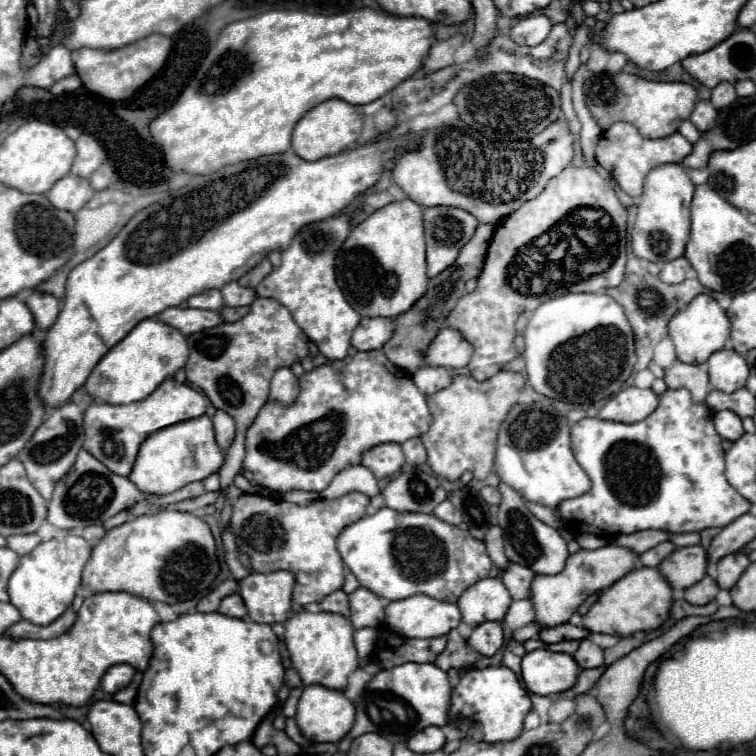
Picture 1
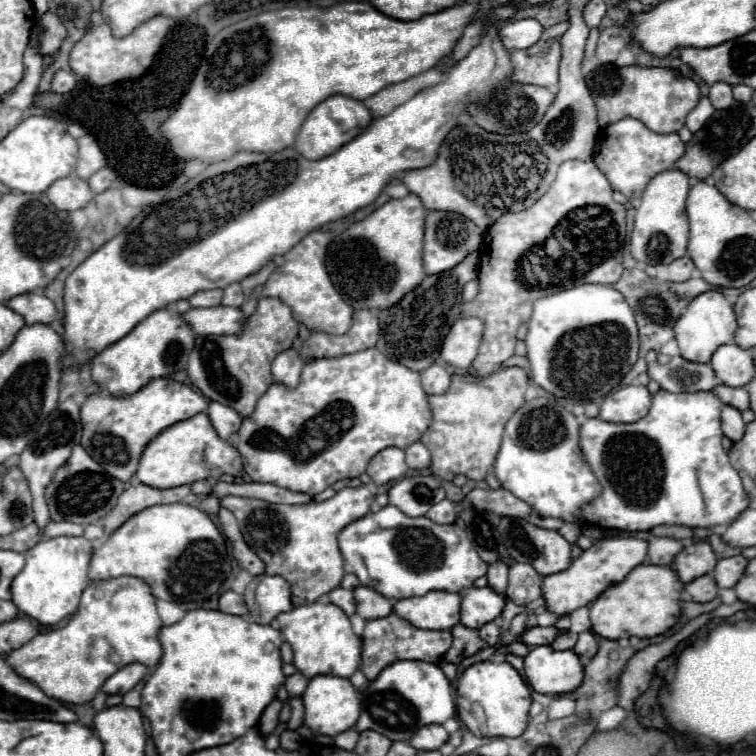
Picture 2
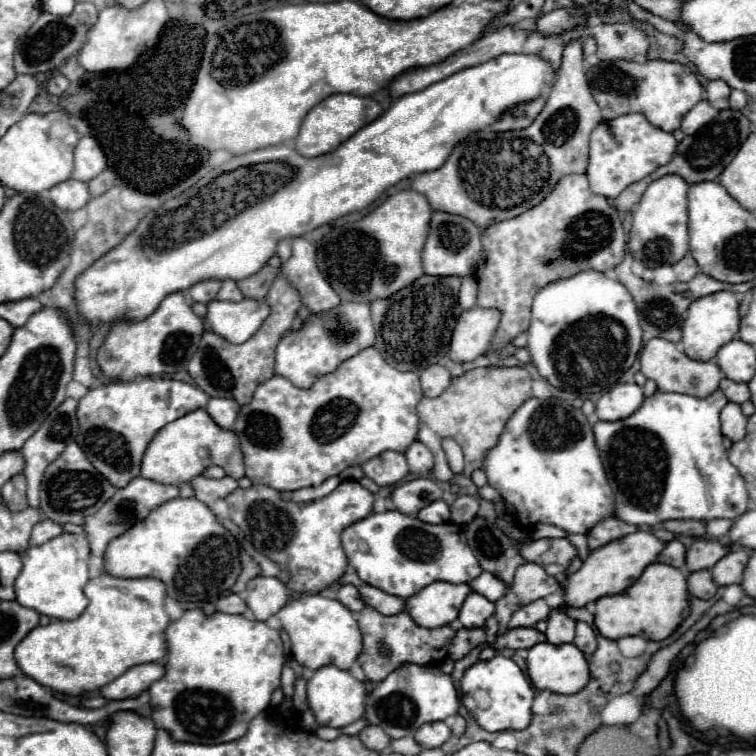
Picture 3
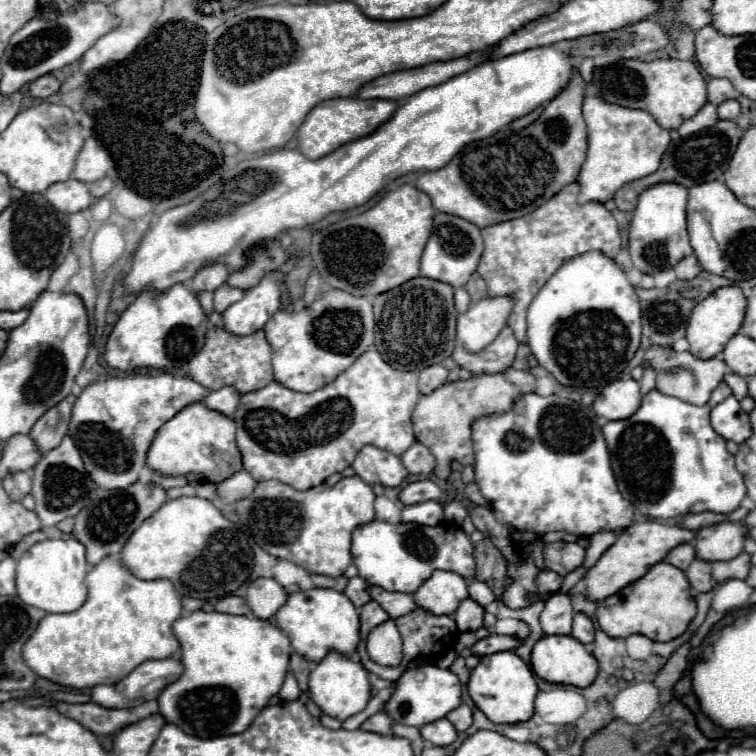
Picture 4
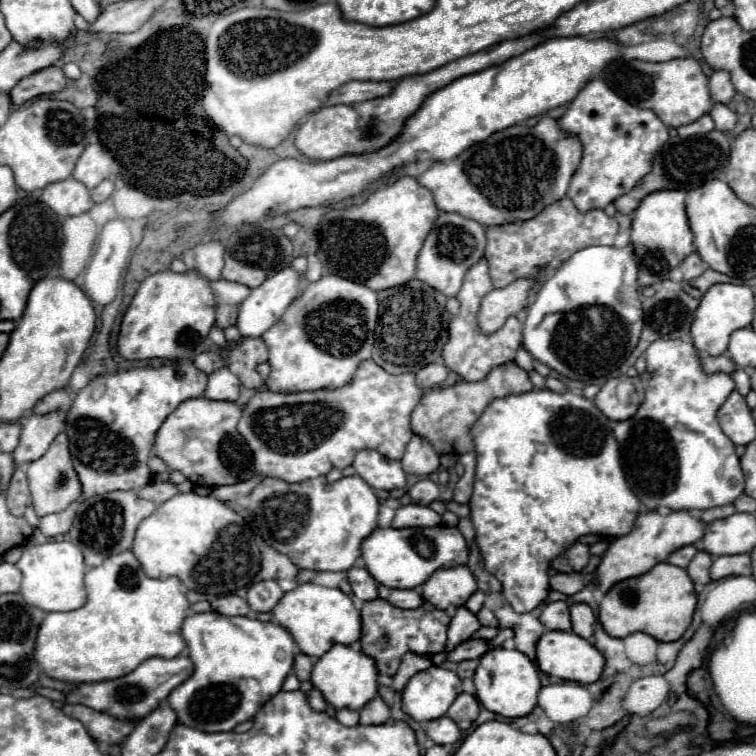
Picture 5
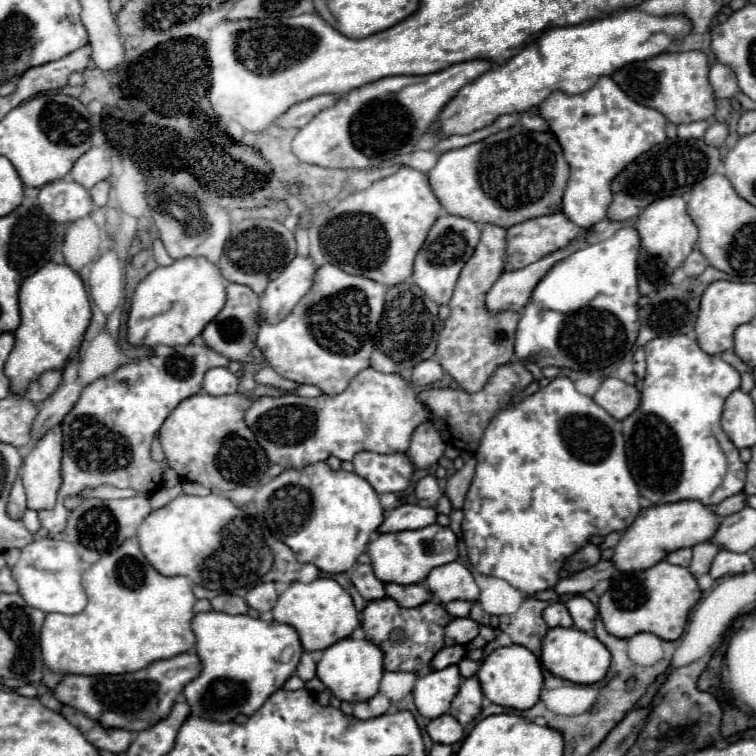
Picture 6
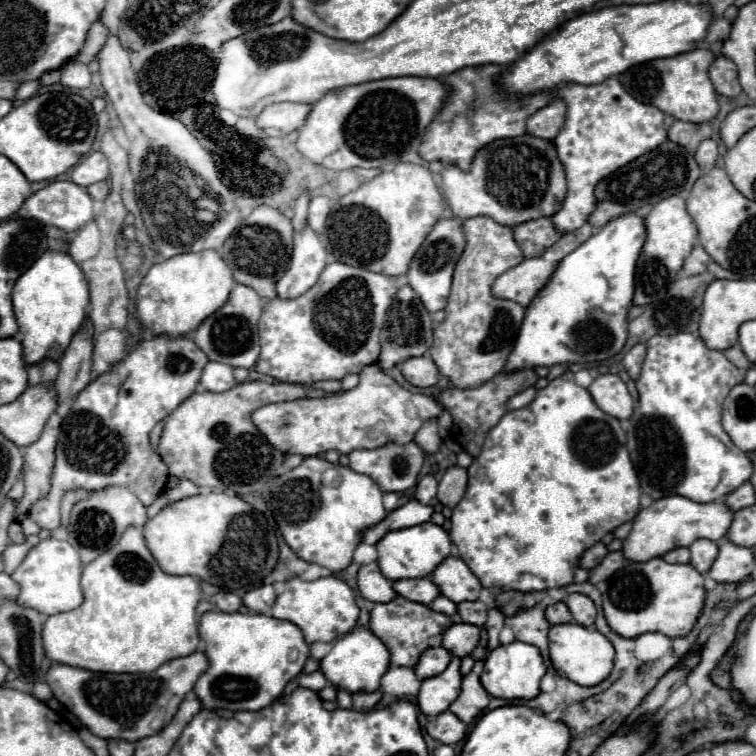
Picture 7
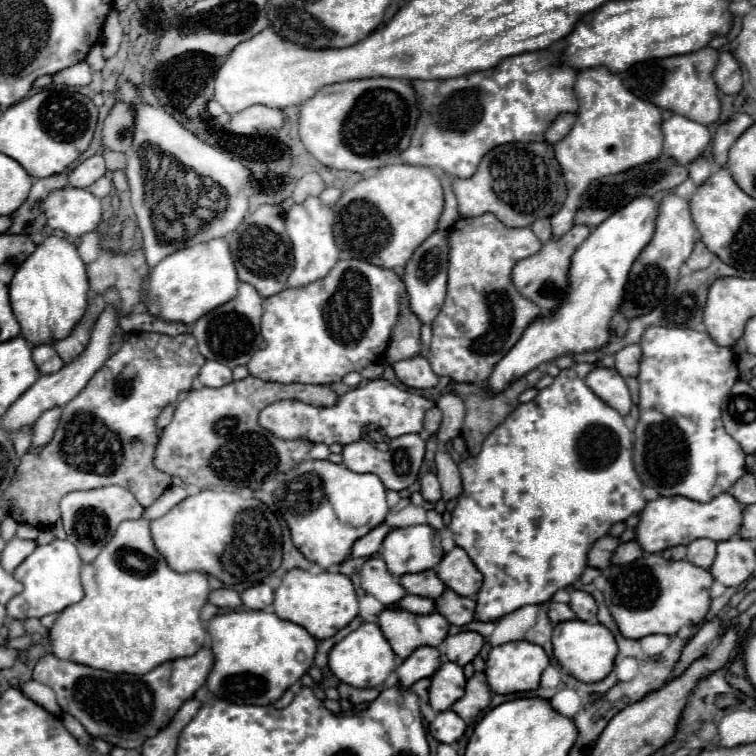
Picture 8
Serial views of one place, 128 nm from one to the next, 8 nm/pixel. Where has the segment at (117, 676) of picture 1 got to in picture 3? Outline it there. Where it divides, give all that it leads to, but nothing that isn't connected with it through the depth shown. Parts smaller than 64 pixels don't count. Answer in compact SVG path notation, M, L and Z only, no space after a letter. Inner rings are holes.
M152 662L152 664L138 664L118 676L114 682L106 684L100 694L106 700L126 700L126 698L136 698L142 692L148 692L148 688L158 682L166 674L164 664Z

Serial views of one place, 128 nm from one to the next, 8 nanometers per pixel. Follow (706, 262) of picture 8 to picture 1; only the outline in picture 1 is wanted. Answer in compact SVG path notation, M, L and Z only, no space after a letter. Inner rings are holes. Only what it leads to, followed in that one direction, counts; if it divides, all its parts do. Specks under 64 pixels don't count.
M676 258L668 264L664 264L660 272L660 280L666 284L680 284L686 280L686 274L690 270L690 262L686 258Z

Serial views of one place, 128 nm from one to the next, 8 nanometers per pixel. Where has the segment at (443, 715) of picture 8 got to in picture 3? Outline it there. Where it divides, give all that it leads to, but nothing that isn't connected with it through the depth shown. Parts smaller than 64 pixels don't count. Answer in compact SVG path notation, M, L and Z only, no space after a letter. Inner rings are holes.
M434 722L418 728L418 732L414 732L414 738L424 748L438 748L452 738L452 732L444 722Z

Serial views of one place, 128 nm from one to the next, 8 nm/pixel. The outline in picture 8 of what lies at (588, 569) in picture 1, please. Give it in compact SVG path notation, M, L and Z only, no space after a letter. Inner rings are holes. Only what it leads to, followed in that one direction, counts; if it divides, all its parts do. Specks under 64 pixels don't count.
M728 492L716 496L712 502L694 502L684 496L660 496L646 504L640 514L640 522L636 526L636 542L644 548L644 552L662 552L670 546L690 544L696 538L710 540L730 540L740 532L742 526L742 504Z

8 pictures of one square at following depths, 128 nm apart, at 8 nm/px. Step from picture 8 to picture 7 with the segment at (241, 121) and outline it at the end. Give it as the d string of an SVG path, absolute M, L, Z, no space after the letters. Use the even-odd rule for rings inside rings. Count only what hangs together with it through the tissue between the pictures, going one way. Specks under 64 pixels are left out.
M270 104L258 114L256 126L268 136L286 136L302 126L302 120L306 120L308 112L308 104Z

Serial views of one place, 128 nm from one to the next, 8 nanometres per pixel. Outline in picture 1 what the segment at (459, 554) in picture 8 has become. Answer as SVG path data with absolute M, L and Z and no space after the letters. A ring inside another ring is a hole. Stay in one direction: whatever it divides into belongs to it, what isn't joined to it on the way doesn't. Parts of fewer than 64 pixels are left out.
M416 594L406 600L390 602L384 624L390 624L400 636L410 638L446 636L460 624L460 610L454 602Z

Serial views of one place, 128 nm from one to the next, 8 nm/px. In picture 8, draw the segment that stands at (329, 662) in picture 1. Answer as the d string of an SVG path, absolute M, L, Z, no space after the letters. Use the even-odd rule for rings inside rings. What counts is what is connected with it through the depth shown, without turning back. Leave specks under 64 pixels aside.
M294 568L284 576L282 586L274 590L272 608L278 618L306 628L316 640L326 640L358 616L358 598L356 590L352 590L350 578L340 572L310 574L306 570Z

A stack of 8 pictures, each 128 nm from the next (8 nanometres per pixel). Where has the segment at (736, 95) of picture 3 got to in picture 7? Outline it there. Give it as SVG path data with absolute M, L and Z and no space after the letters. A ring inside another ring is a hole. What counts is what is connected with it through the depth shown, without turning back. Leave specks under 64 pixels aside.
M704 140L698 146L698 152L694 154L694 160L702 170L710 170L716 164L716 158L718 158L718 144L714 140Z

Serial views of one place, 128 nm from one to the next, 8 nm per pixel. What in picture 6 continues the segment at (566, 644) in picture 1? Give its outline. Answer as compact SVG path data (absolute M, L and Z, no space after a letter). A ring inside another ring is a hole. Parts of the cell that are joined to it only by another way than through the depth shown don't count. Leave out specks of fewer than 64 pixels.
M556 602L556 604L550 604L546 610L544 610L544 620L550 628L554 626L572 626L572 618L570 618L570 612L566 608L566 604L562 602Z

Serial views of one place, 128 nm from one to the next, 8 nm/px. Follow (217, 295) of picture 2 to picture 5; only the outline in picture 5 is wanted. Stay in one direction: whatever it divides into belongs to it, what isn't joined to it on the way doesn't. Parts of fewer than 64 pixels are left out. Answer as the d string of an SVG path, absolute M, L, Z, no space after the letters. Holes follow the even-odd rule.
M210 240L184 250L182 260L188 268L202 272L202 276L206 276L208 280L218 280L224 264L224 248L218 240Z

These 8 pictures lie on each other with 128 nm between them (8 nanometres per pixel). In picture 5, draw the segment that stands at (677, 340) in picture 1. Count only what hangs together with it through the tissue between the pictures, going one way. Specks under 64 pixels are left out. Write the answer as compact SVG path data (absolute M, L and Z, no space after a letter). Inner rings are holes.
M714 284L696 310L696 318L692 322L692 340L700 352L710 356L718 356L728 348L728 338L734 330L750 326L754 320L754 292L750 286L744 284Z

